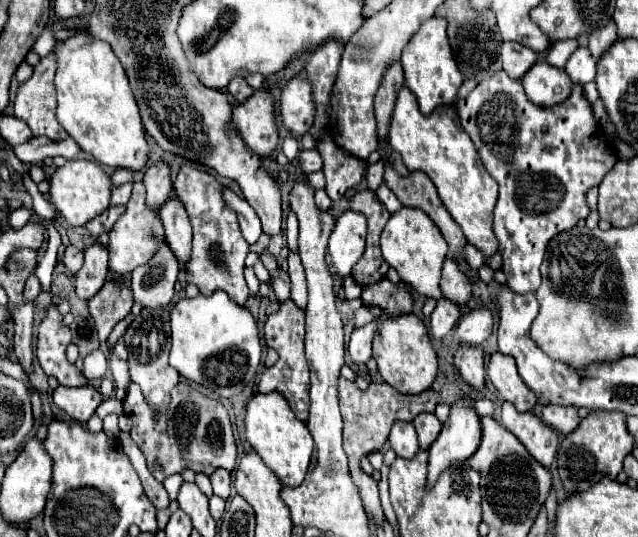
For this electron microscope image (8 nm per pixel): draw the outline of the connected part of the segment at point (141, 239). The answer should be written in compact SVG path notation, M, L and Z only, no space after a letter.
M134 181L134 189L132 189L132 197L126 205L126 213L118 219L118 223L108 233L110 235L110 243L108 243L110 261L108 261L108 267L110 267L110 277L114 281L118 281L118 277L130 275L136 267L144 265L158 247L158 243L154 239L158 239L158 241L164 239L164 229L160 225L160 217L158 217L158 213L152 213L152 211L146 209L144 193L146 193L146 189L144 189L142 181Z

